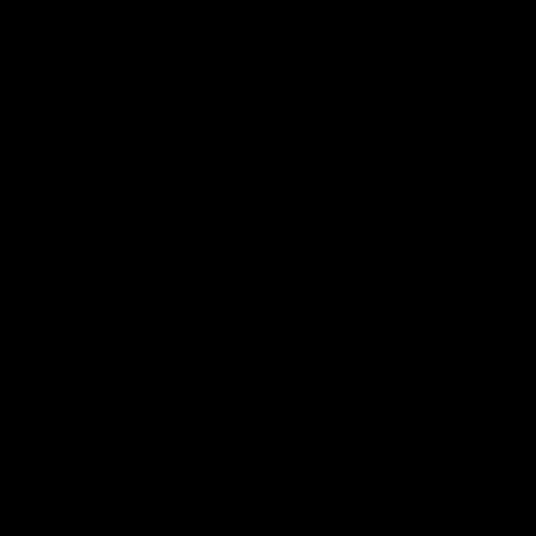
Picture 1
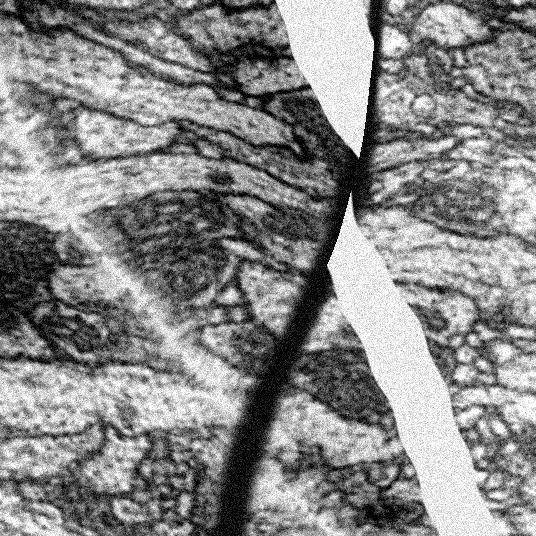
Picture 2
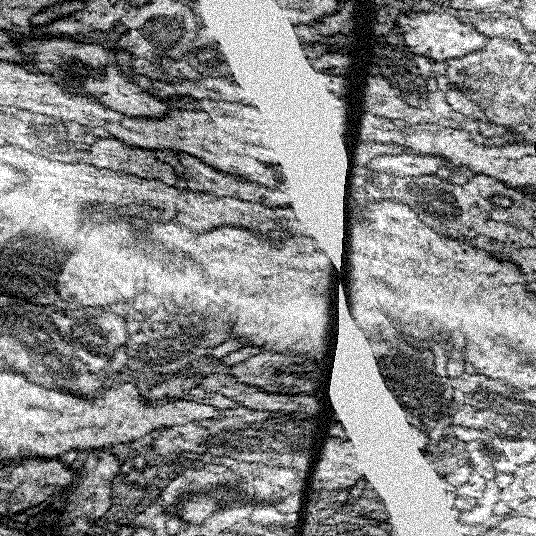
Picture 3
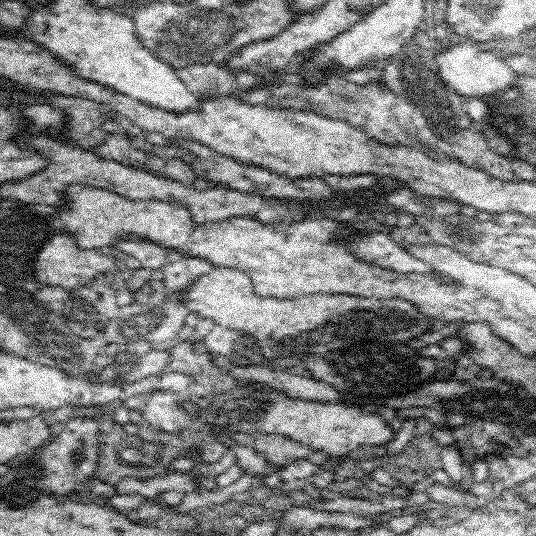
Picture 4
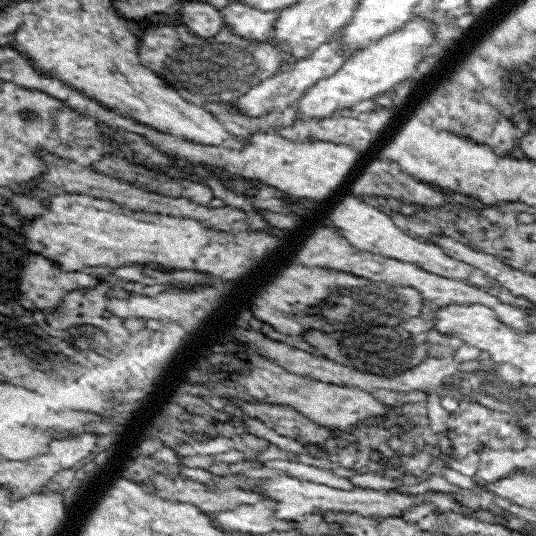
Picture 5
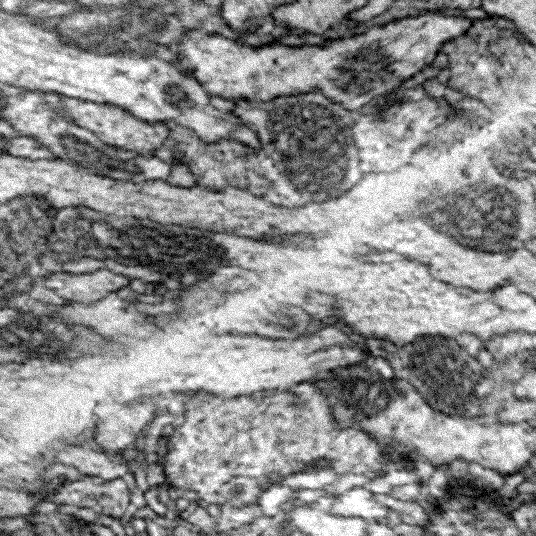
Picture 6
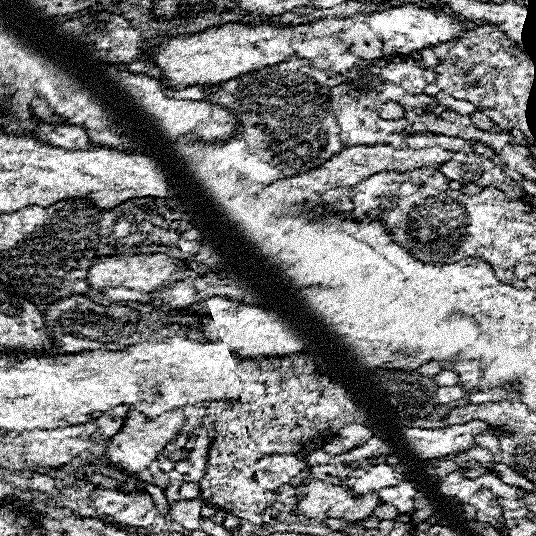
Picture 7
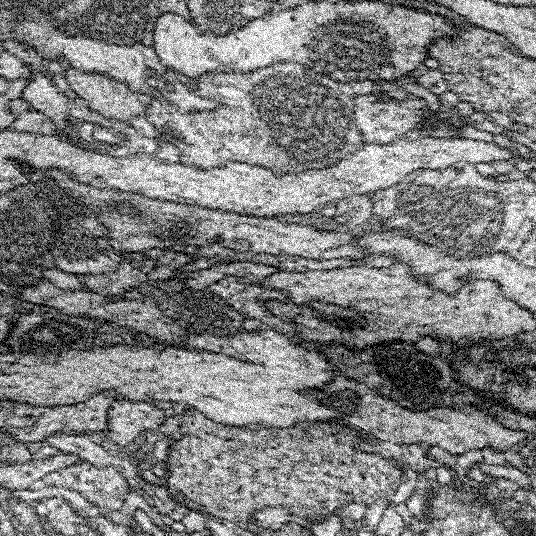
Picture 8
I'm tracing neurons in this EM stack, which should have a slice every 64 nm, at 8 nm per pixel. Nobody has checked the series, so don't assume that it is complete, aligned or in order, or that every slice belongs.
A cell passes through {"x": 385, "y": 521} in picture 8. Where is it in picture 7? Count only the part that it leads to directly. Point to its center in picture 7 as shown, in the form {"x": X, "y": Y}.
{"x": 380, "y": 476}

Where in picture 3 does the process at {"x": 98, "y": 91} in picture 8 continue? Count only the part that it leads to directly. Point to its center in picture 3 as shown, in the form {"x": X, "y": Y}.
{"x": 113, "y": 154}

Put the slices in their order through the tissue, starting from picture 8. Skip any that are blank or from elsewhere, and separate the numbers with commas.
8, 6, 7, 2, 3, 4, 5

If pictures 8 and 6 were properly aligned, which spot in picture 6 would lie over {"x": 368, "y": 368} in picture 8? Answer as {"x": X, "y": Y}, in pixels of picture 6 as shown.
{"x": 411, "y": 360}

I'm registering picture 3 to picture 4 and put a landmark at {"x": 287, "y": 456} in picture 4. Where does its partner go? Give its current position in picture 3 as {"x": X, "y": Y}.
{"x": 289, "y": 488}

